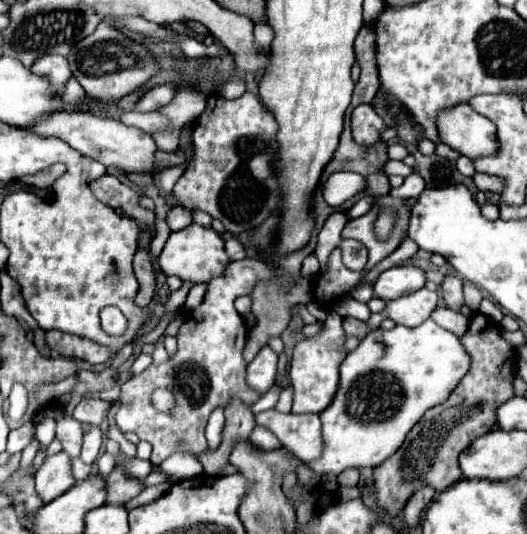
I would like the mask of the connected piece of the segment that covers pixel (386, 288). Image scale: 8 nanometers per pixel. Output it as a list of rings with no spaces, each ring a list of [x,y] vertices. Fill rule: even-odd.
[[[413,265],[391,267],[383,271],[375,281],[375,297],[383,301],[391,301],[401,295],[419,291],[425,283],[427,283],[425,273],[419,267],[413,267]]]

